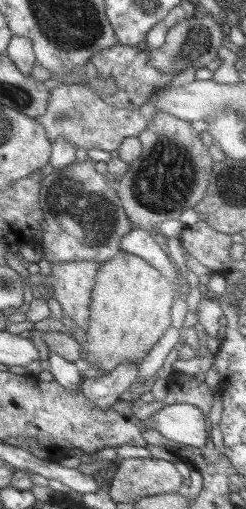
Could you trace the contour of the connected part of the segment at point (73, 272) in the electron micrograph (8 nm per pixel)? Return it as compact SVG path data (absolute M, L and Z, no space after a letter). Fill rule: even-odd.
M95 261L58 262L51 265L48 280L54 287L53 297L61 305L65 317L85 330L95 277L101 263Z

